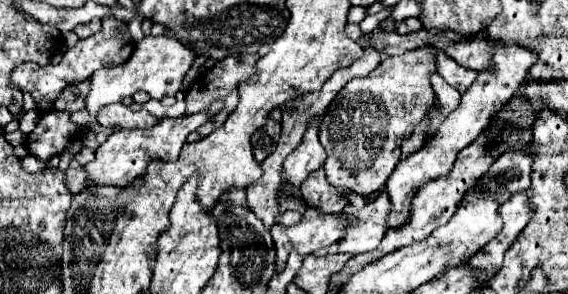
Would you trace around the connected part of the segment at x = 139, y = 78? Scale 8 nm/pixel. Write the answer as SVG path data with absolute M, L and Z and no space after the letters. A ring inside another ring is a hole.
M162 35L162 37L144 37L140 43L136 43L132 57L116 67L100 69L92 77L92 89L86 97L86 109L92 117L98 115L98 109L108 103L118 103L122 97L132 97L136 91L146 91L152 99L162 99L166 95L176 95L182 89L182 81L186 73L192 69L196 59L196 53L186 47L184 43L176 41L174 37Z

